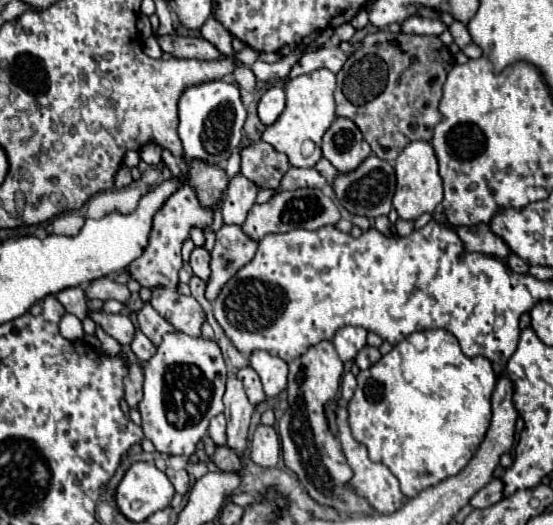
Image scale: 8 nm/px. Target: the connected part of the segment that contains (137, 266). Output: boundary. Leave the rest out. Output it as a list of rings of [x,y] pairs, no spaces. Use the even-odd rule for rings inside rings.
[[[188,183],[182,185],[176,193],[172,193],[168,197],[164,207],[154,215],[154,227],[152,227],[150,241],[148,241],[148,247],[144,249],[142,257],[138,257],[134,263],[130,263],[126,267],[126,273],[130,273],[130,277],[134,281],[138,281],[142,287],[152,289],[150,305],[168,323],[172,323],[178,331],[182,331],[190,337],[200,335],[200,325],[202,325],[202,319],[204,319],[204,311],[202,311],[202,307],[196,299],[186,299],[178,293],[178,285],[180,285],[178,273],[182,269],[182,245],[184,245],[184,241],[190,239],[190,229],[192,227],[206,229],[206,227],[212,225],[212,221],[214,221],[214,211],[206,209],[198,201],[196,189]]]

